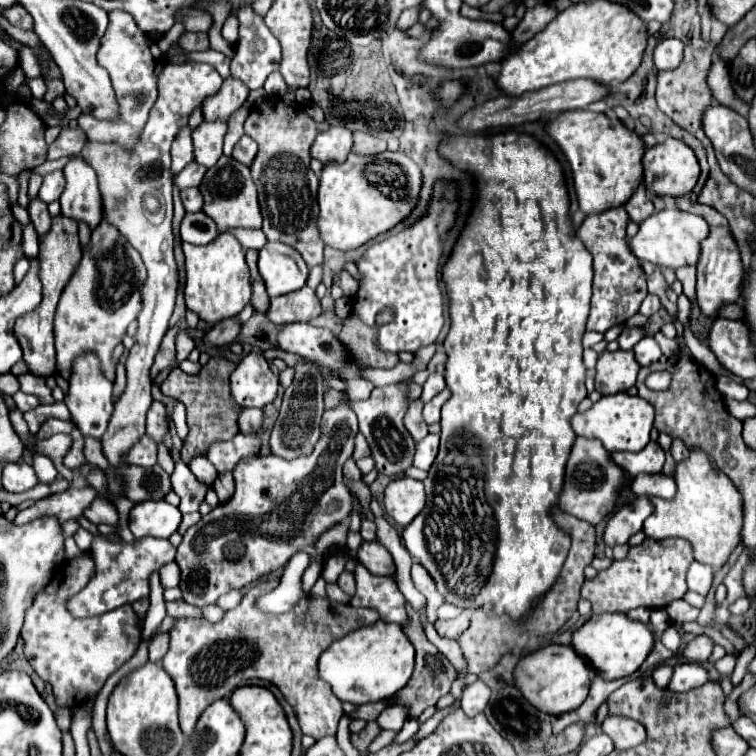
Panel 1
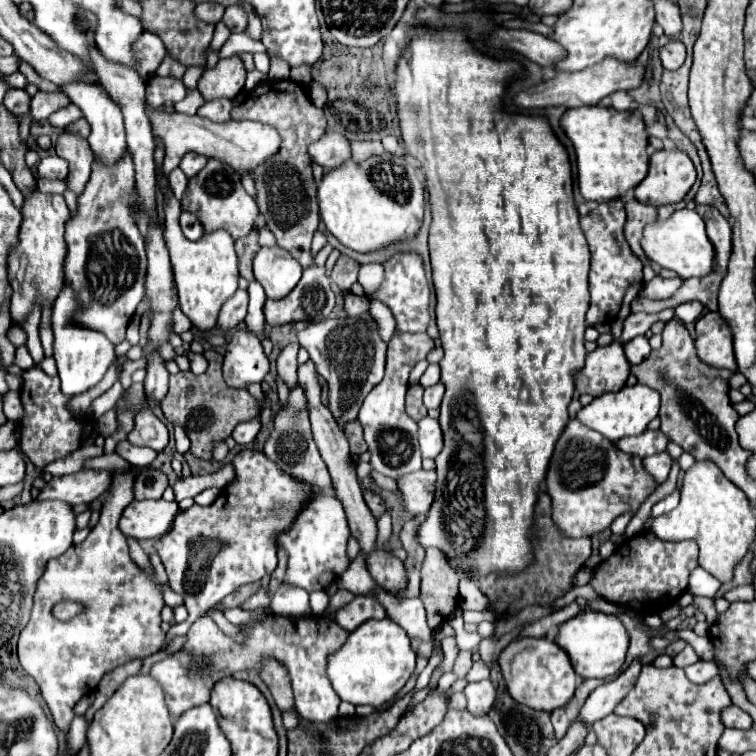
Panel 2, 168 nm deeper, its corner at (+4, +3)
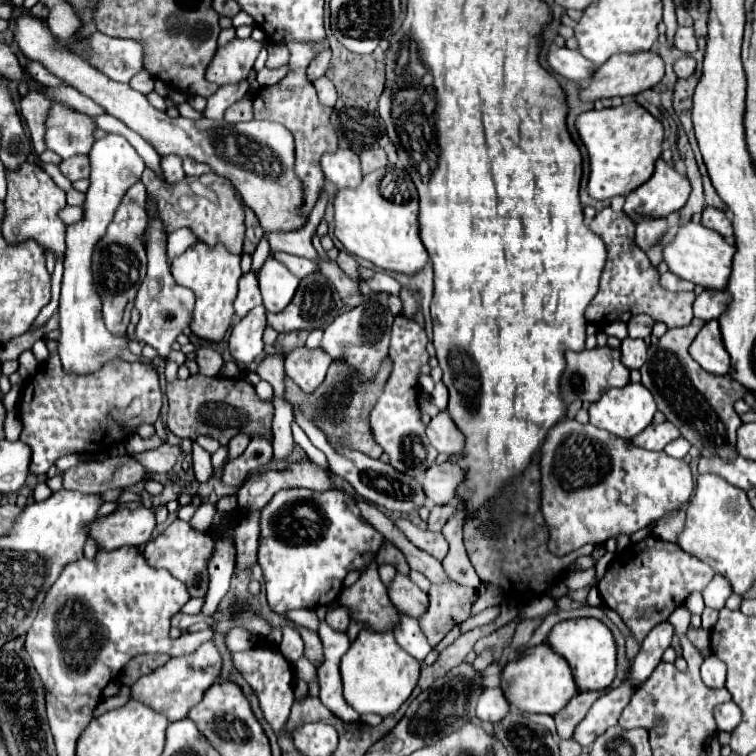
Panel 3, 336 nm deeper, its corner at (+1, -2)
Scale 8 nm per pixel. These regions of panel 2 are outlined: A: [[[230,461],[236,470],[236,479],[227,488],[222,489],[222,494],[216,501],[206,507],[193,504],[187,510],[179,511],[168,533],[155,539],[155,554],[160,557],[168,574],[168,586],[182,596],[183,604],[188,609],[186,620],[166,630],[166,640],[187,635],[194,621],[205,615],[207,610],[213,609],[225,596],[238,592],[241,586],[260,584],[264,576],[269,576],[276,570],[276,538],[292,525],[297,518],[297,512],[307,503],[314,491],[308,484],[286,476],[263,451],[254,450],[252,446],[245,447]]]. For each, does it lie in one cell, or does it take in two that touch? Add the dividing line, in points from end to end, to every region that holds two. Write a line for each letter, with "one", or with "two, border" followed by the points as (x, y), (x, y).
A: one

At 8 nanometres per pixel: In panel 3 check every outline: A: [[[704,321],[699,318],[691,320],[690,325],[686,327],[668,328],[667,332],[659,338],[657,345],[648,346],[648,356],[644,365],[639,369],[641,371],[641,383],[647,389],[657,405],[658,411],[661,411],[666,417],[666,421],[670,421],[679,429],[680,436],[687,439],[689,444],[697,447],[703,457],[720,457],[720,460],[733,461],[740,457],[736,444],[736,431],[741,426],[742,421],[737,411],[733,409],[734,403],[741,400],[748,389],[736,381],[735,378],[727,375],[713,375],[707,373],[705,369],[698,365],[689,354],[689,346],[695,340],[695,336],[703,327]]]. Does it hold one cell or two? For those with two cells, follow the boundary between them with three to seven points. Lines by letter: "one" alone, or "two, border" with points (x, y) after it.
A: one

